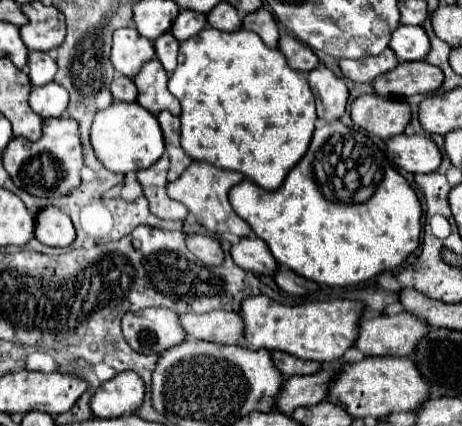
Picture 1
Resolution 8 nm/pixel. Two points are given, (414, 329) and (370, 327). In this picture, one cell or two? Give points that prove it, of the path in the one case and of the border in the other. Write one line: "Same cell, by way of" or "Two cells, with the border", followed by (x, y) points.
Same cell, by way of (388, 329)

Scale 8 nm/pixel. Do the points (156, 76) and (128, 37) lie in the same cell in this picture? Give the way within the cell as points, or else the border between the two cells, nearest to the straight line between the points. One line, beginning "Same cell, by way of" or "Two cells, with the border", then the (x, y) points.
Two cells, with the border (133, 79), (135, 76), (137, 76), (137, 74), (139, 74), (145, 62), (150, 62), (154, 57), (156, 57)

